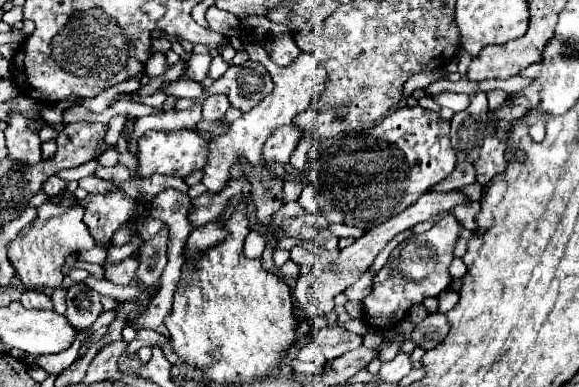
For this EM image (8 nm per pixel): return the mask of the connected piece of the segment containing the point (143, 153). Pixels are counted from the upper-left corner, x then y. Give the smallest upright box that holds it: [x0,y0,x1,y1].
[139,130,209,178]

